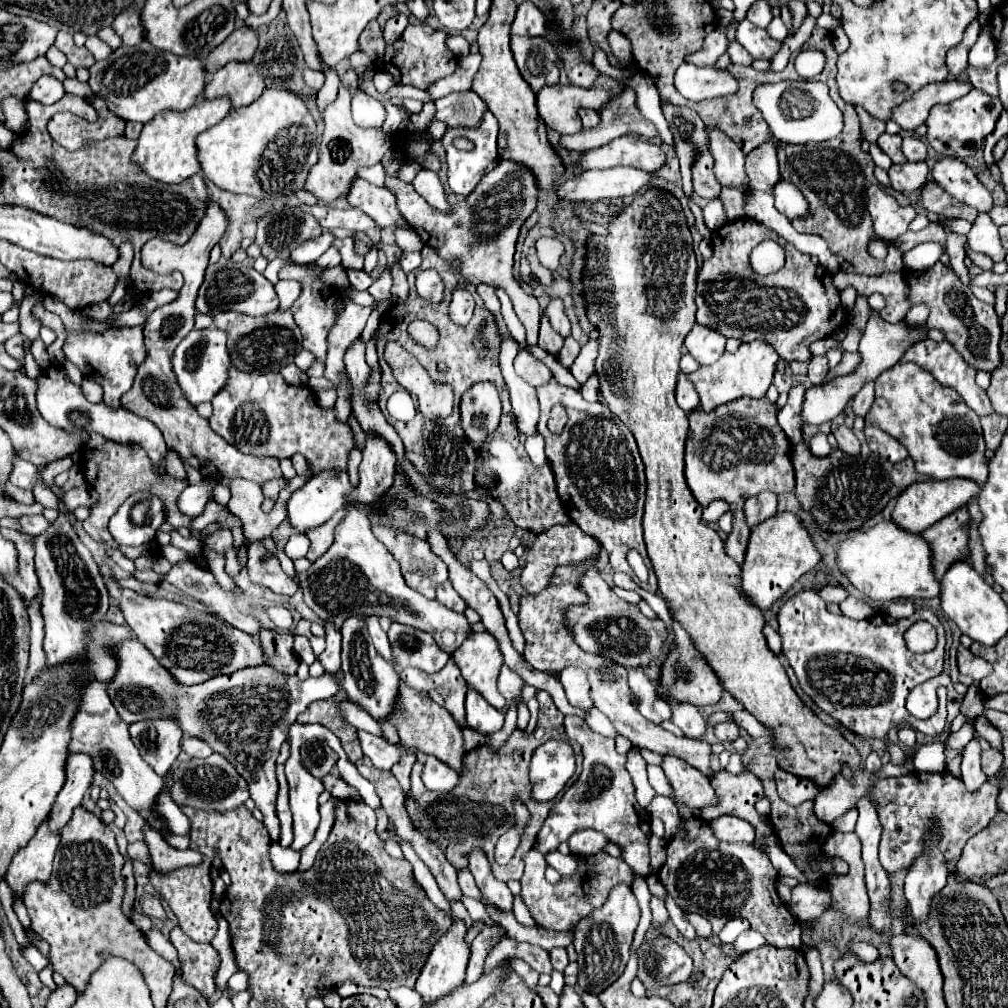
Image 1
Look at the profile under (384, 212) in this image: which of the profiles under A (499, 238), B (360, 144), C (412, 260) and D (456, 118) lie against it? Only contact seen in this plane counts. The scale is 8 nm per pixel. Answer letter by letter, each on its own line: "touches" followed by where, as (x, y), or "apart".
A: touches (395, 201)
B: touches (350, 186)
C: apart
D: apart

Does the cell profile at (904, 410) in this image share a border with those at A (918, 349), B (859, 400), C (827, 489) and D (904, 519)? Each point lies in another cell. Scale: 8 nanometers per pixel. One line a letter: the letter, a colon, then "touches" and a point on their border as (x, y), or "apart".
A: touches (943, 385)
B: touches (873, 398)
C: touches (914, 463)
D: touches (959, 477)

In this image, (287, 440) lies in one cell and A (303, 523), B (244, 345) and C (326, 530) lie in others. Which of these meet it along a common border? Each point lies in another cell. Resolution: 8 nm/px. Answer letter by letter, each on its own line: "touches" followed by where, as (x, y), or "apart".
A: touches (330, 469)
B: touches (254, 371)
C: apart

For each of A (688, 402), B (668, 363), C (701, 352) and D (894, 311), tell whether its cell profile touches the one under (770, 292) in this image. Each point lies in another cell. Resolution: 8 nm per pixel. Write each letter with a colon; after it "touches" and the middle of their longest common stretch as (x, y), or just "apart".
A: apart
B: touches (695, 292)
C: touches (712, 328)
D: touches (834, 284)

